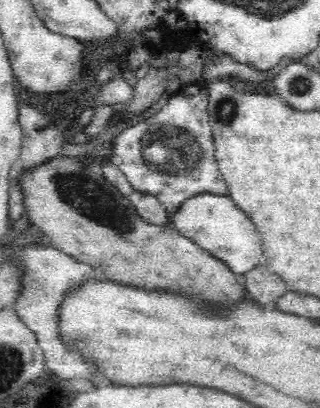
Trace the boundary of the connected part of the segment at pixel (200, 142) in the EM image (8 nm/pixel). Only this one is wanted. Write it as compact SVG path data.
M206 85L183 88L183 93L171 96L169 102L152 117L128 126L112 140L111 162L122 171L135 191L158 197L160 204L171 216L188 199L202 193L228 196L228 186L221 176L215 151L211 123L209 122L209 99Z

